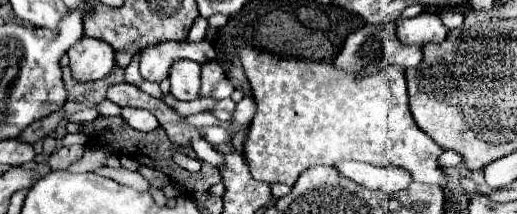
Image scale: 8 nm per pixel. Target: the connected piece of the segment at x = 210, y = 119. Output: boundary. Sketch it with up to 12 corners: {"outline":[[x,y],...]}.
{"outline":[[212,112],[188,116],[194,126],[218,126]]}

